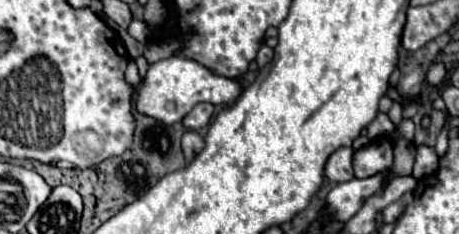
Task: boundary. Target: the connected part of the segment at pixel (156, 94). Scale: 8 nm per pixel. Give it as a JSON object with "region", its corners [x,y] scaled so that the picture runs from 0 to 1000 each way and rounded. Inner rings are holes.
{"region":[[[375,235],[366,252],[322,278],[318,329],[309,338],[309,372],[301,380],[296,474],[370,534],[397,517],[397,500],[414,483],[427,440],[453,432],[462,449],[484,449],[484,440],[514,432],[519,406],[523,406],[519,346],[471,329],[458,295],[444,295],[444,278]]]}

